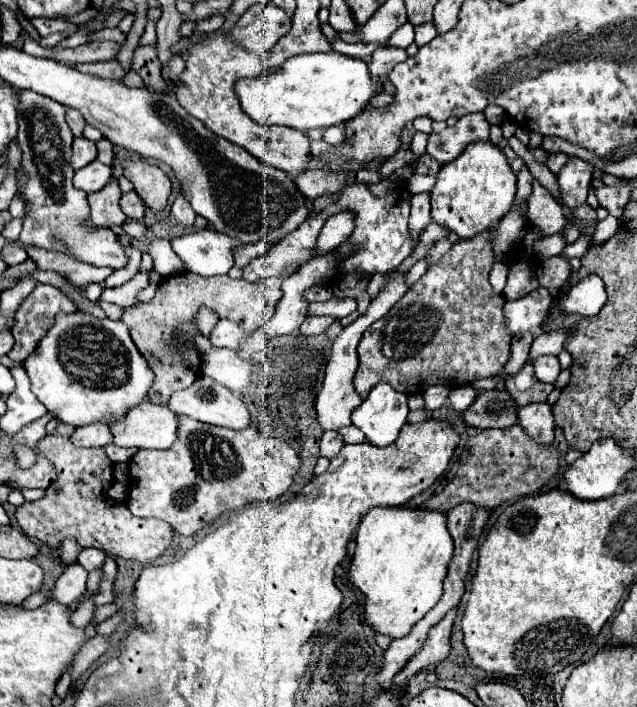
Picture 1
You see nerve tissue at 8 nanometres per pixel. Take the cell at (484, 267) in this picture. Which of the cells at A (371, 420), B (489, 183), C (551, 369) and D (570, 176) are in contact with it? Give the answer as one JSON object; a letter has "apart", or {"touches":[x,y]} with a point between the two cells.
{"A":{"touches":[390,386]},"B":{"touches":[473,236]},"C":"apart","D":"apart"}

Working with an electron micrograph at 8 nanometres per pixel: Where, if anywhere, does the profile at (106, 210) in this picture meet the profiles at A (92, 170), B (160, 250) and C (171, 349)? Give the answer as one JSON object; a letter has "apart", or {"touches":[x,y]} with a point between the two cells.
{"A":{"touches":[101,188]},"B":"apart","C":"apart"}

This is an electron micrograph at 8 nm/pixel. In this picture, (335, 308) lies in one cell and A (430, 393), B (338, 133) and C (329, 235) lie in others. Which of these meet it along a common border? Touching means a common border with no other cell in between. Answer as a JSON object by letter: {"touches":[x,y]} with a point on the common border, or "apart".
{"A":"apart","B":"apart","C":"apart"}

